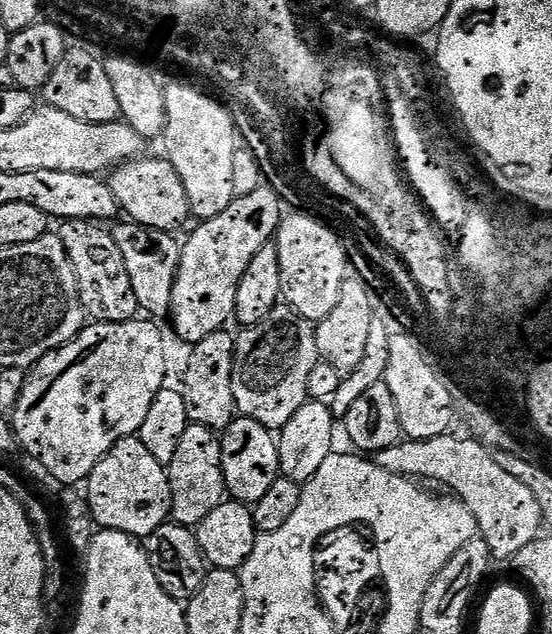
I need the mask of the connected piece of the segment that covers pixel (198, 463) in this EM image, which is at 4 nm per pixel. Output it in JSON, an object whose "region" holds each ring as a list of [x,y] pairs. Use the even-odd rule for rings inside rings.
{"region":[[[189,423],[182,442],[174,454],[174,462],[166,465],[170,494],[172,495],[171,519],[184,527],[195,529],[219,504],[225,503],[224,471],[222,470],[221,437],[201,424]]]}

